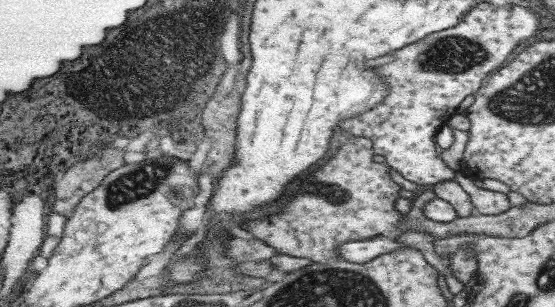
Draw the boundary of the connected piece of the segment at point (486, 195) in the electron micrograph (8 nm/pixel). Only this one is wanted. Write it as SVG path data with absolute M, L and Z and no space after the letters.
M462 171L455 172L453 180L467 193L472 206L481 215L497 215L510 207L505 194L475 187L472 180L463 175Z

